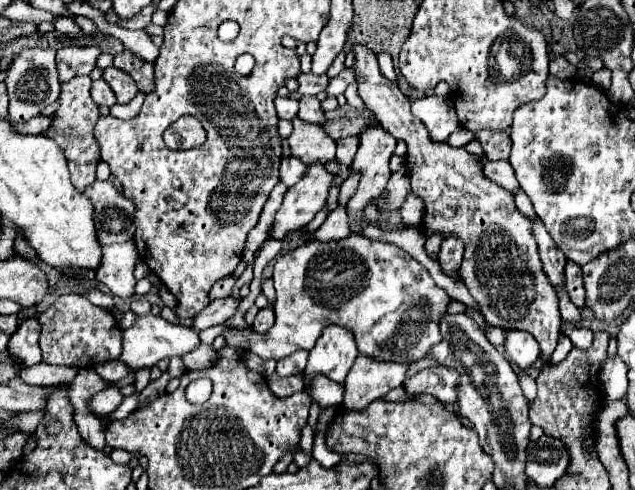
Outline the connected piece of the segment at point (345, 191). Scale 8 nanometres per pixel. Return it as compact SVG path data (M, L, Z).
M351 172L348 178L343 182L339 191L338 204L345 207L351 196L355 193L361 178L360 173Z

